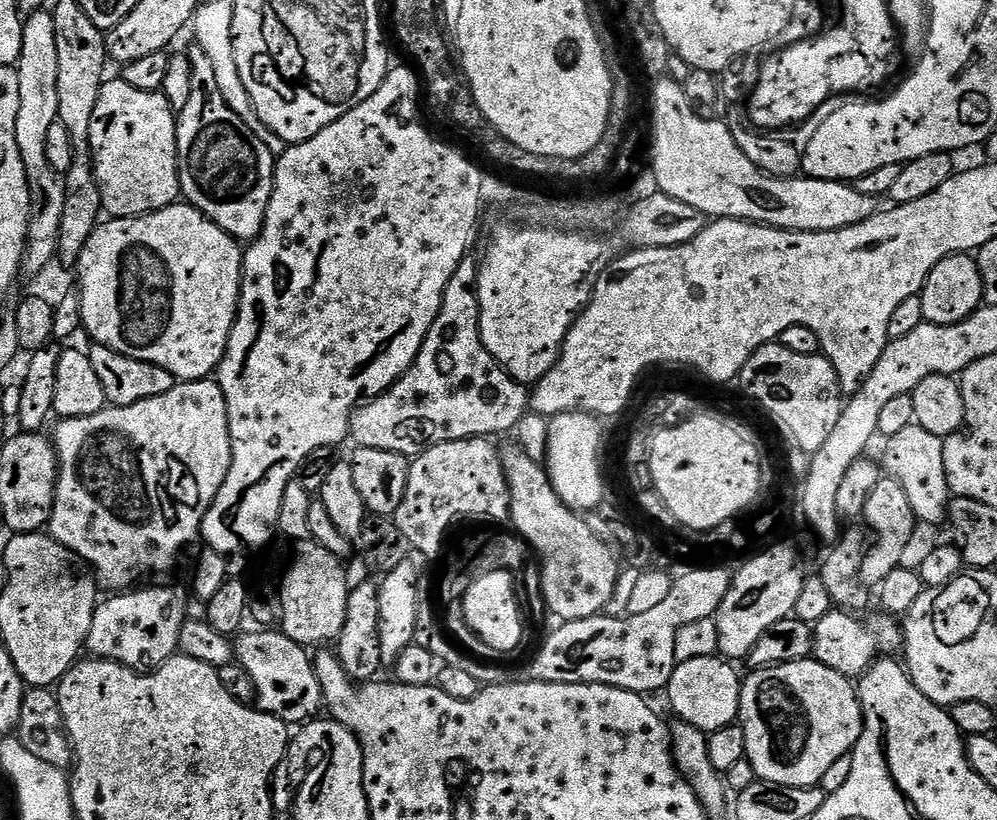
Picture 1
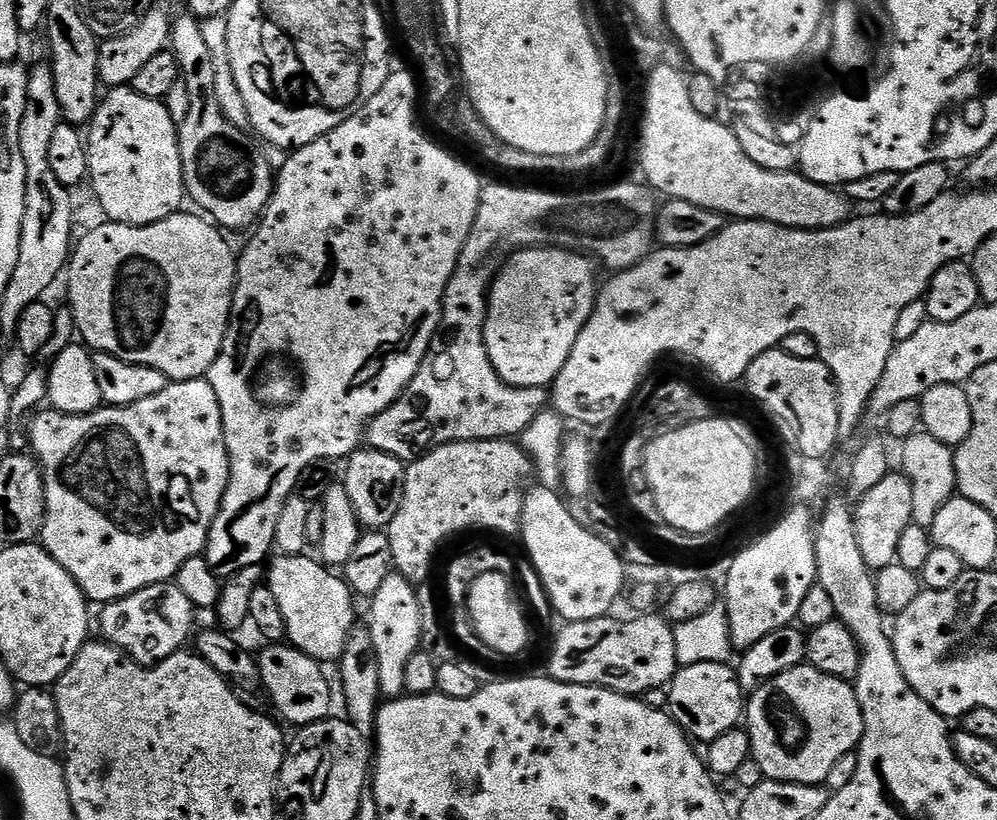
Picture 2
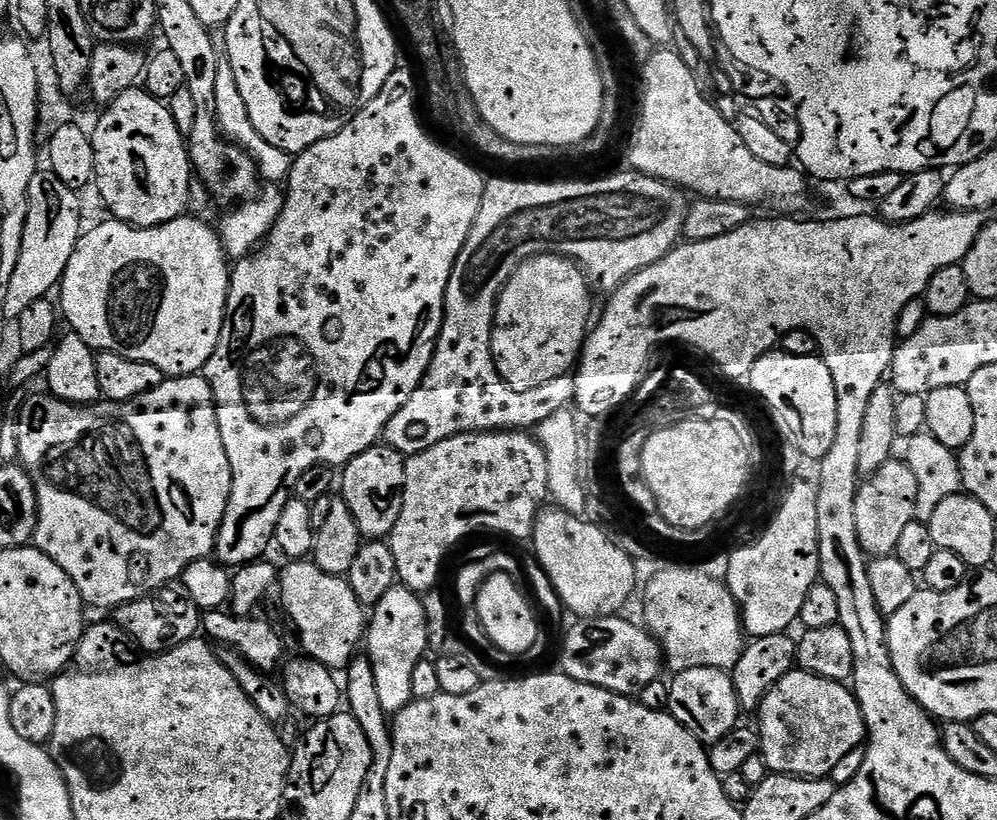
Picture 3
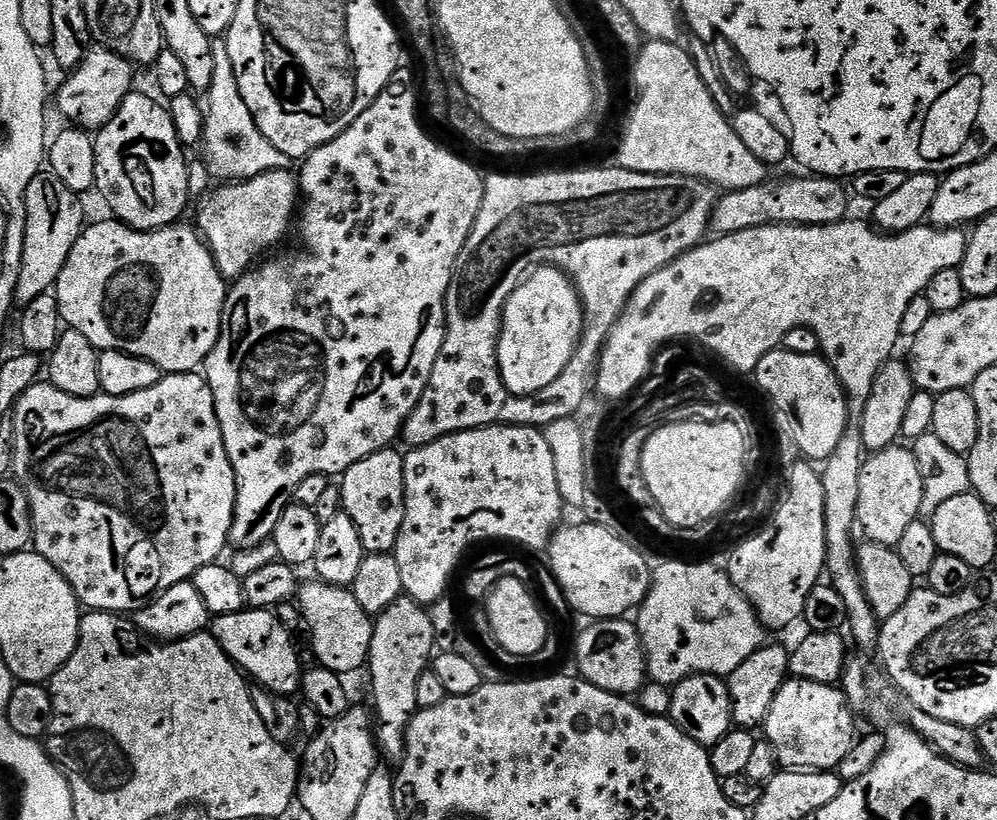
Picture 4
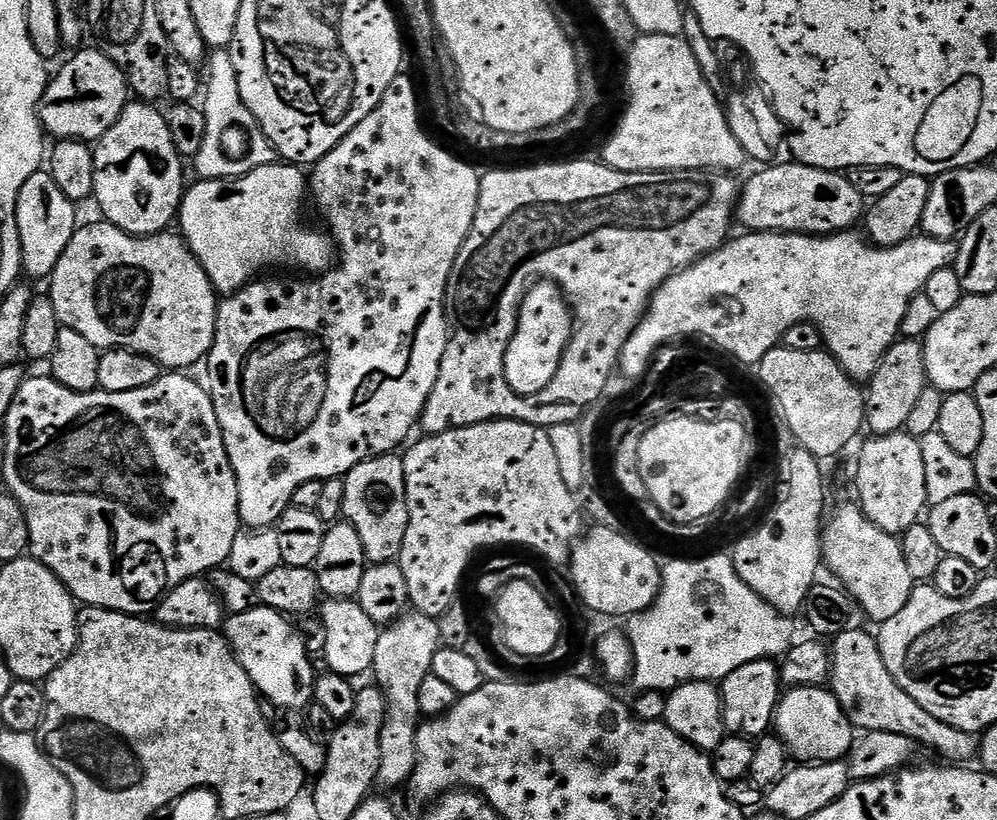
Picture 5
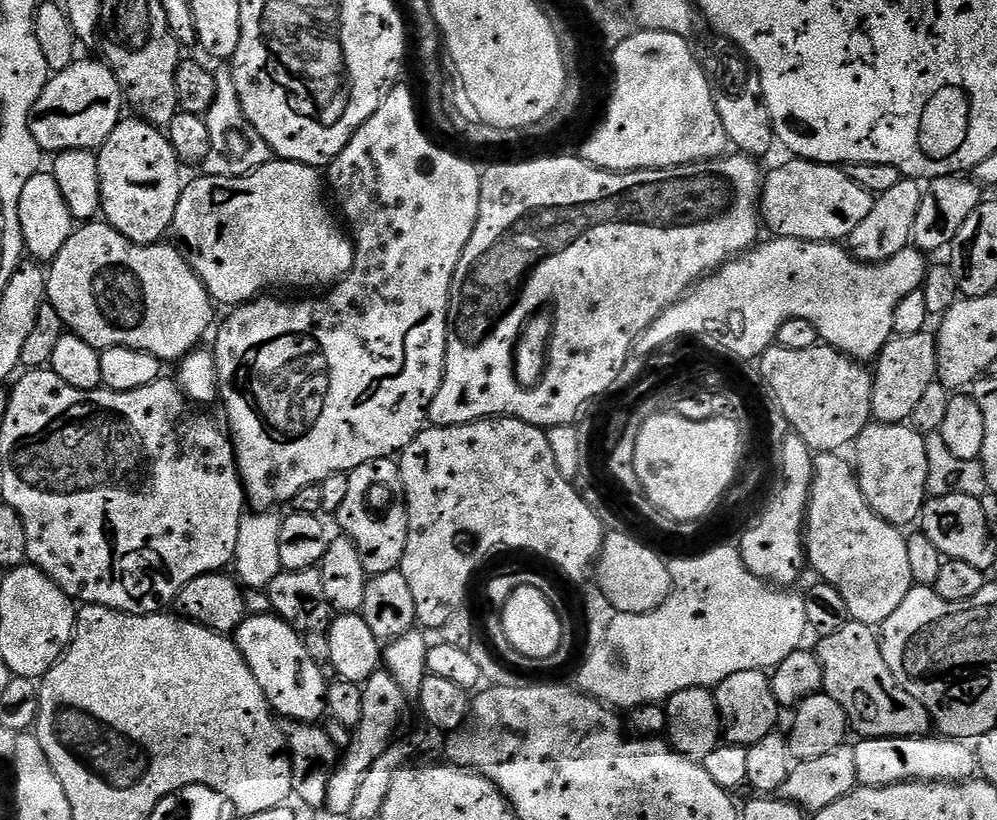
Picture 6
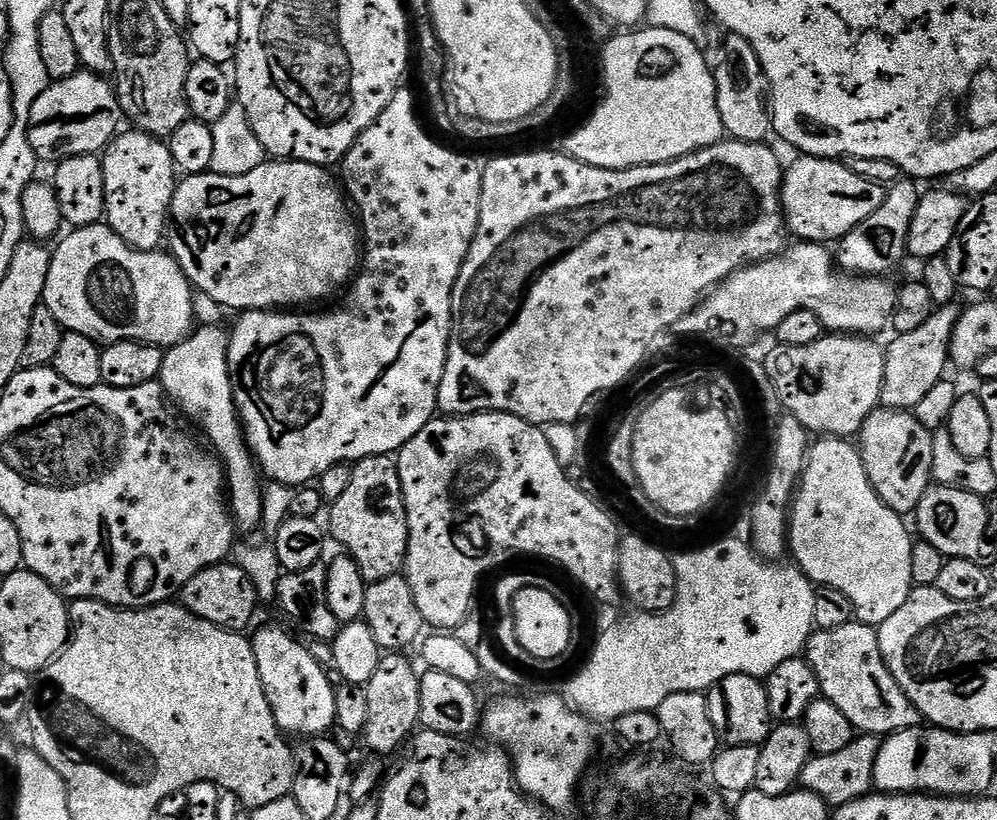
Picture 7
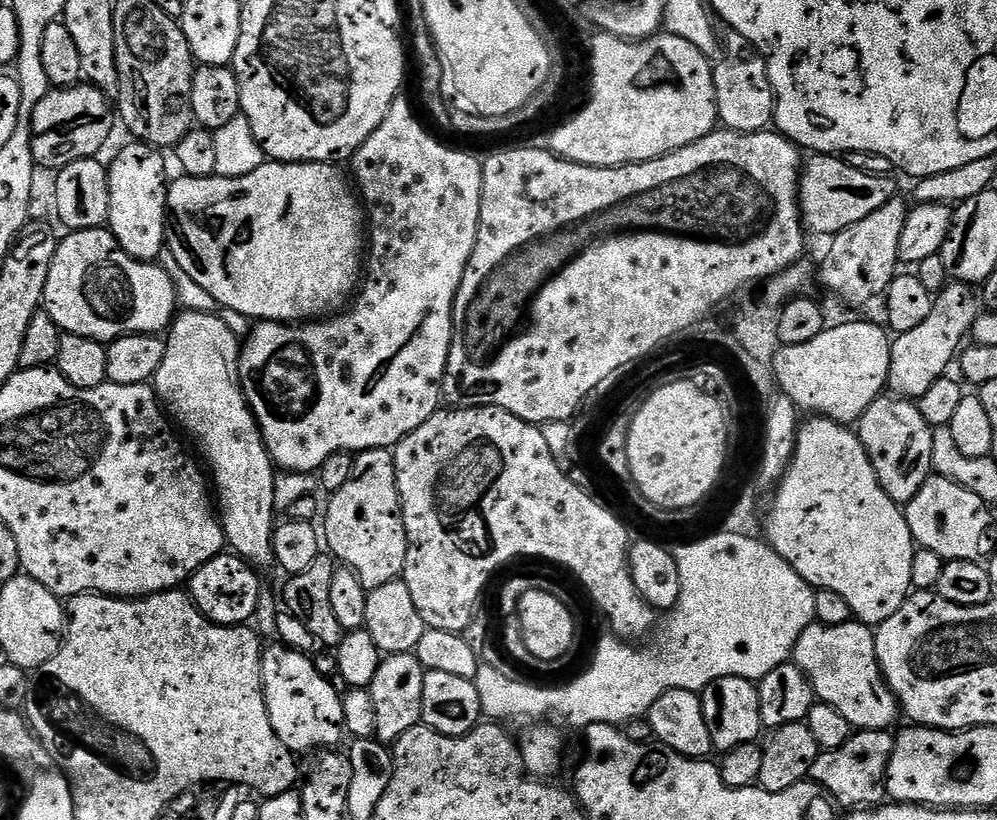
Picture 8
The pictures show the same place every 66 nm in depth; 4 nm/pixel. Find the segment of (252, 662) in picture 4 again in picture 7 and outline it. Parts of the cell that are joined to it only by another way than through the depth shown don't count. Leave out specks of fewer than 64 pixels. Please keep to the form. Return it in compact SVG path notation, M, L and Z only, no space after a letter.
M264 626L252 636L252 649L258 662L259 676L266 690L276 724L289 735L325 735L336 724L336 691L325 670L296 639L278 626Z

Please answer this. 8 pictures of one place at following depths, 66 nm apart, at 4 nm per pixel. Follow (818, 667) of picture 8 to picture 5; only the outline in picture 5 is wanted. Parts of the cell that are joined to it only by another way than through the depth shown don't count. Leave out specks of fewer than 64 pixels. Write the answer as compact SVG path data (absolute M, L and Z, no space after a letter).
M859 626L839 632L831 641L832 674L830 690L838 698L842 710L847 714L857 729L864 732L889 732L905 736L917 745L925 744L933 748L940 756L945 756L948 762L972 762L978 756L978 740L975 735L966 730L958 730L942 718L934 718L934 714L926 714L898 682L886 670L886 662L882 662L880 645L877 637L863 632Z

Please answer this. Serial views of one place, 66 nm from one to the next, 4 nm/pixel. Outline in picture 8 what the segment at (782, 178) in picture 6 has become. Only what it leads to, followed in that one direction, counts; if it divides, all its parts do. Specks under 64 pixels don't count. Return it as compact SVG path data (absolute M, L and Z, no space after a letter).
M816 154L811 159L803 165L800 177L800 215L809 233L831 238L837 232L853 228L866 214L874 214L874 210L898 195L892 176L862 174L862 170L854 170L847 159L836 154Z

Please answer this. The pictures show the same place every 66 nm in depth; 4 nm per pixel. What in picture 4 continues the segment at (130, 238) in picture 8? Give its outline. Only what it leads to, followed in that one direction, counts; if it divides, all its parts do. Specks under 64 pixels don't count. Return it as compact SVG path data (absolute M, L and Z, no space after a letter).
M139 90L129 92L118 106L114 118L95 133L96 141L96 187L102 199L108 203L113 217L130 228L150 232L154 228L166 228L177 223L188 204L188 164L184 161L185 149L174 134L174 122L167 107L159 99L151 100Z

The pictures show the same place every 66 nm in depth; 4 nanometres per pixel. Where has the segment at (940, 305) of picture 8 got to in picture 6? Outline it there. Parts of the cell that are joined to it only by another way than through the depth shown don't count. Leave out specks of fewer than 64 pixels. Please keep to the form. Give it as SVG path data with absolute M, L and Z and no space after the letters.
M928 330L905 336L893 335L874 361L872 420L877 424L902 424L911 421L926 386L937 383L937 380L935 335Z

